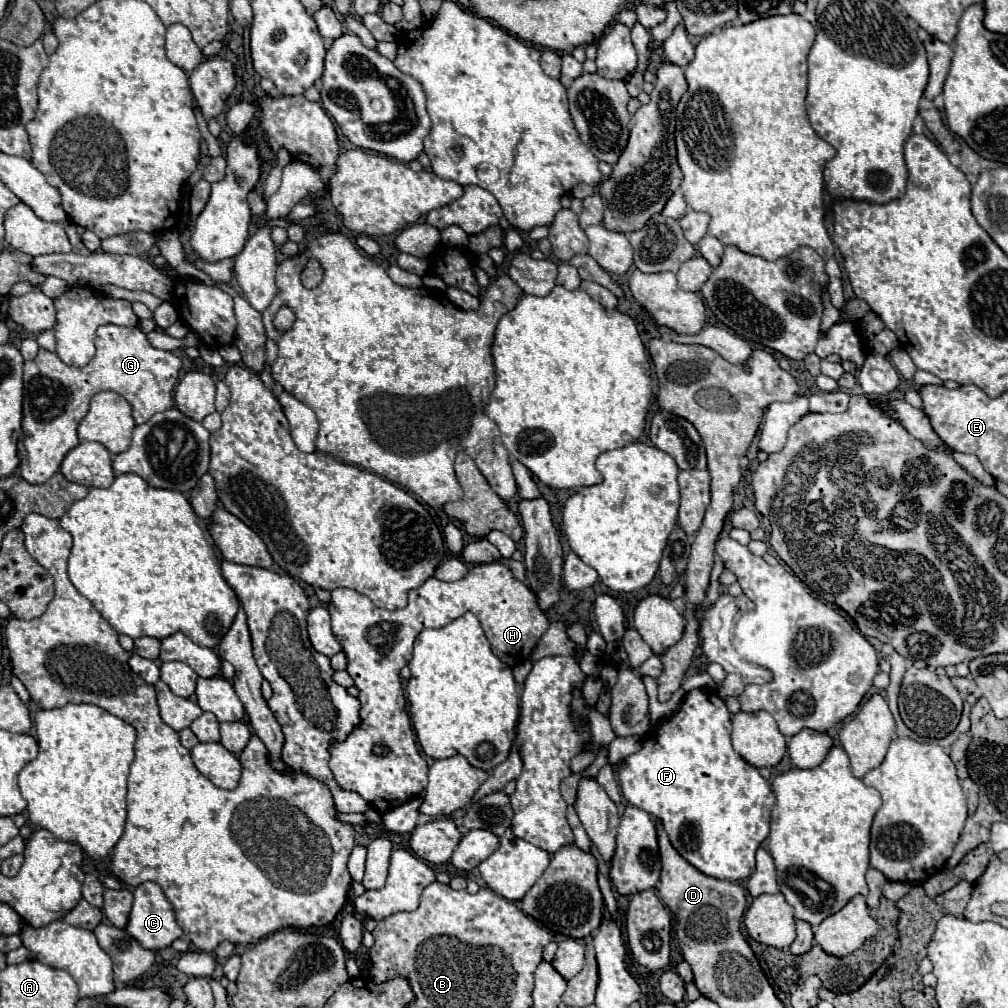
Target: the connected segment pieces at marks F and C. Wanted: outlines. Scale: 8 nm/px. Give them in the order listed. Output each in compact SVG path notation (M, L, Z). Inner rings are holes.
M695 689L687 693L679 711L657 729L651 729L643 739L643 747L617 765L617 779L625 799L657 817L671 845L695 869L725 881L743 881L751 875L755 869L755 851L769 835L775 795L769 781L733 749L731 713L713 689Z
M147 881L139 885L133 895L135 901L125 931L131 933L145 949L165 949L175 939L183 937L183 929L175 921L175 909L157 883Z

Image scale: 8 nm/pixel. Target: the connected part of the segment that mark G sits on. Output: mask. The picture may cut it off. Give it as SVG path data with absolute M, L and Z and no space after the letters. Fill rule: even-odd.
M103 325L97 329L97 353L93 361L85 367L71 367L65 365L55 353L49 353L45 349L39 349L39 355L33 361L25 363L25 391L23 391L23 439L17 445L19 453L19 473L27 483L45 483L51 475L55 475L61 467L63 457L79 445L77 437L77 427L79 421L85 417L89 409L89 401L95 393L99 391L115 391L123 395L131 407L133 407L133 419L137 425L147 423L155 413L167 411L173 407L173 387L177 383L179 371L181 371L181 357L177 357L173 351L161 351L155 349L149 341L147 335L139 327L119 327L119 325Z

